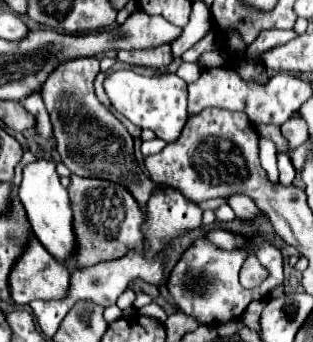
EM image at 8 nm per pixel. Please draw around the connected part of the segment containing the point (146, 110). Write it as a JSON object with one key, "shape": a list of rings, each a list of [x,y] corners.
{"shape":[[[117,70],[107,76],[103,86],[105,86],[105,94],[109,96],[109,100],[117,112],[121,112],[125,118],[129,118],[135,126],[153,130],[165,142],[177,140],[179,132],[183,130],[183,124],[189,118],[187,84],[171,72],[161,70],[161,74],[149,78],[149,76],[135,74],[133,70]]]}

